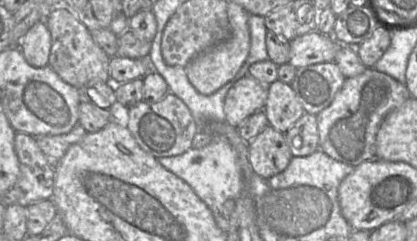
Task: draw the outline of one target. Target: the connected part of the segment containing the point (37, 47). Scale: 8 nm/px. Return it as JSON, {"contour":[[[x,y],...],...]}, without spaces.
{"contour":[[[41,21],[36,22],[24,35],[18,46],[27,63],[41,68],[49,64],[51,34]]]}

